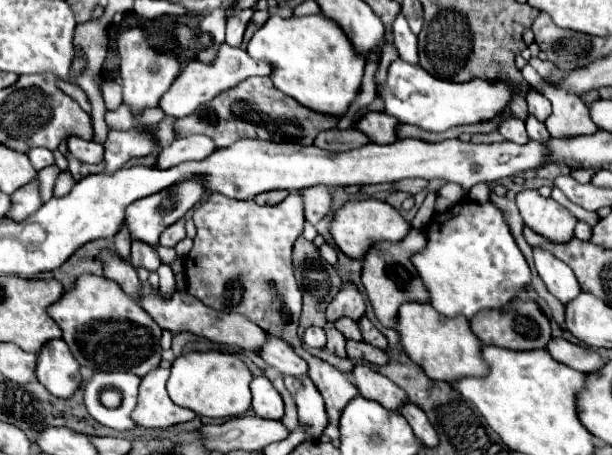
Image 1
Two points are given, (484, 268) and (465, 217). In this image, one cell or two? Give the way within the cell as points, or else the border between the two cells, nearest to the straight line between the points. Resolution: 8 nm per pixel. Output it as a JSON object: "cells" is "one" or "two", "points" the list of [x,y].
{"cells":"one","points":[[478,242]]}

